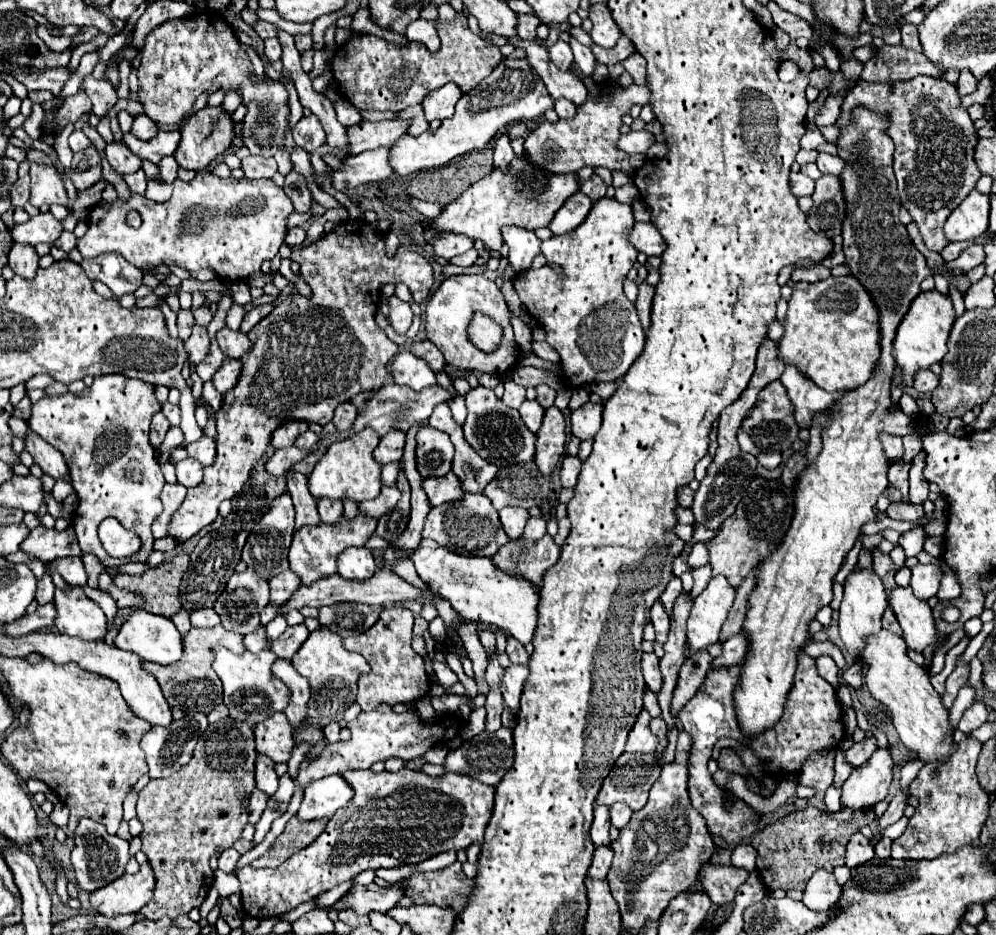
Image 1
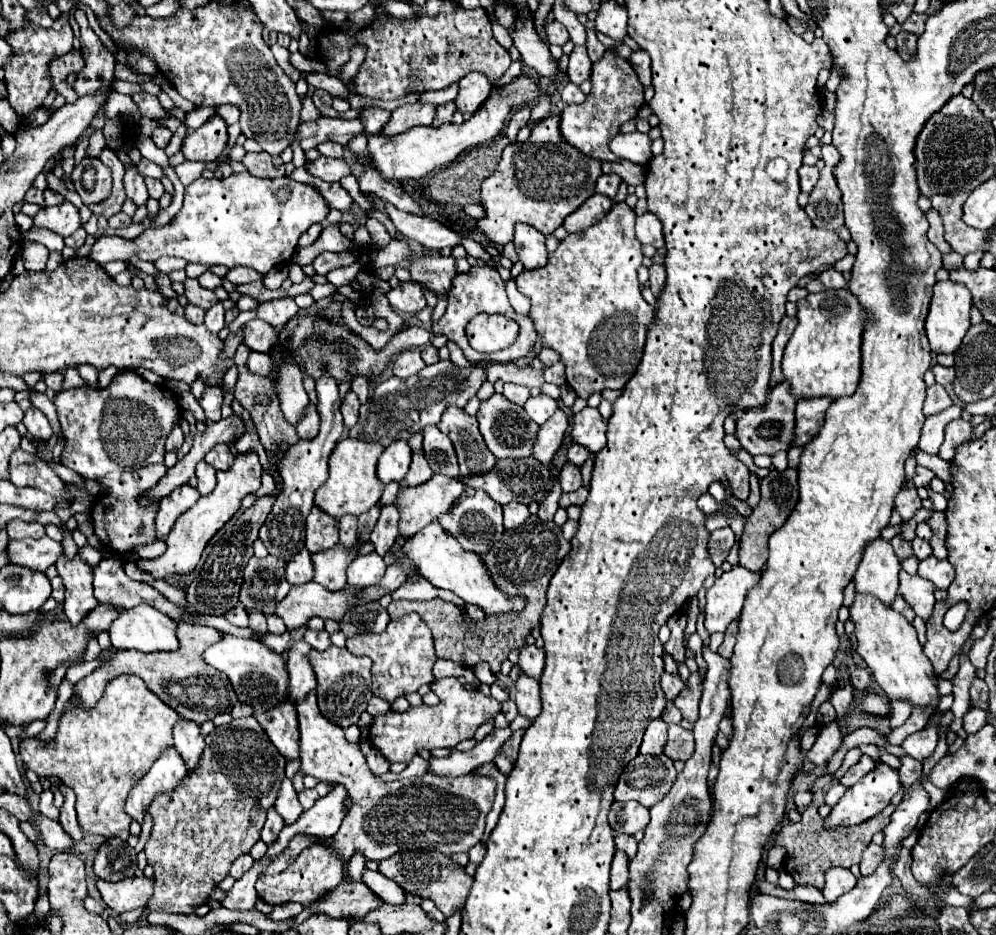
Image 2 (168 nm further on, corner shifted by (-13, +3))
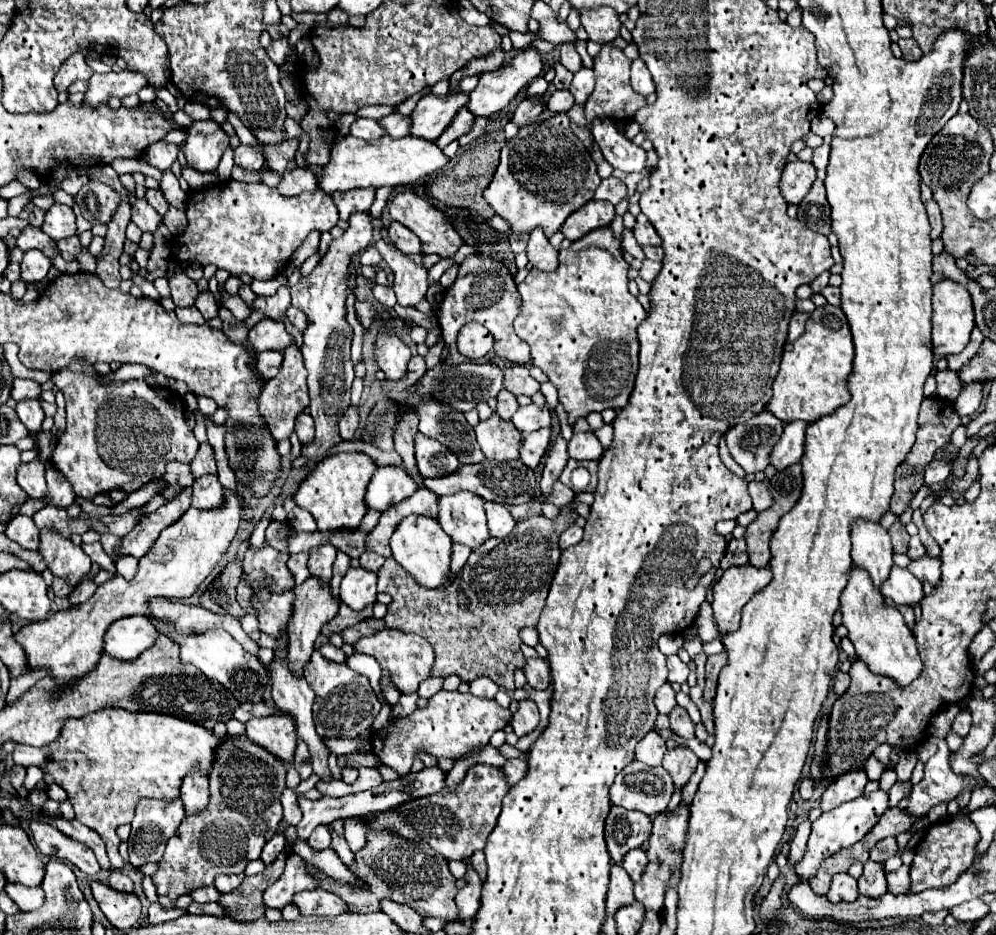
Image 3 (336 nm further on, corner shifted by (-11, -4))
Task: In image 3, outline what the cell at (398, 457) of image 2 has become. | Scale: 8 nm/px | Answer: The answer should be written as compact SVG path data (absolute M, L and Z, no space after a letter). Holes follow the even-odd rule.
M383 465L377 467L377 471L373 473L367 485L365 503L369 505L369 509L385 511L389 505L407 499L415 489L417 485L401 467Z

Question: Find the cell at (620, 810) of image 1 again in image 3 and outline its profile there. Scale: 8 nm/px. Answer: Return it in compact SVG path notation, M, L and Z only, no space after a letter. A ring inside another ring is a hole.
M611 807L605 819L605 841L613 863L621 863L625 853L641 847L651 835L651 817L641 811Z

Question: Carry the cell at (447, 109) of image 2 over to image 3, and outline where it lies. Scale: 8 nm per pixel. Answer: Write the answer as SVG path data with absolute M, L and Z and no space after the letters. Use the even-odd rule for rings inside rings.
M461 107L461 111L453 117L453 123L449 123L449 127L441 133L441 137L435 141L439 147L447 147L453 139L459 139L463 133L469 131L471 123L473 123L473 115L469 111L465 111L465 107Z

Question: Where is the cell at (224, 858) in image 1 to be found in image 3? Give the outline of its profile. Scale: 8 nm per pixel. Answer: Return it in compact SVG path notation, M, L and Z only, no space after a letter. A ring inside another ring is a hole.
M219 875L215 879L215 887L221 893L229 893L229 891L235 891L235 887L239 887L241 881L243 881L243 875Z

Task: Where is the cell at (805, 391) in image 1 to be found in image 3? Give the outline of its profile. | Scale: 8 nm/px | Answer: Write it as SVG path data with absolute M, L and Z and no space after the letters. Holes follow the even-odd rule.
M787 423L785 425L785 433L771 453L771 463L779 471L801 459L803 443L805 443L805 429L807 429L807 423Z

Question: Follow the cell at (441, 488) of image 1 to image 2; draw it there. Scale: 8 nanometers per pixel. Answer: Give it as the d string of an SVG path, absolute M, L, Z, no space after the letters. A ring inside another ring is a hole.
M433 474L421 486L399 488L395 506L399 510L399 536L409 538L419 528L437 520L461 496L465 484L449 476Z

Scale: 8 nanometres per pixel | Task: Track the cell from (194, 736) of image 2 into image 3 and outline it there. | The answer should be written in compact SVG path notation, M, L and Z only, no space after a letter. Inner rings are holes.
M193 771L193 775L187 775L181 785L181 799L185 805L185 813L199 813L201 809L205 809L209 799L207 775L201 775L201 771Z

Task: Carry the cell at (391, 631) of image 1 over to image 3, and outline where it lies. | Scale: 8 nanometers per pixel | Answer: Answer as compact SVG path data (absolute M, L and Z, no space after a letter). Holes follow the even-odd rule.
M383 629L369 637L359 639L353 647L355 647L355 653L365 653L365 655L375 657L379 661L381 669L389 671L393 687L397 687L401 693L415 693L419 683L425 681L427 677L431 677L431 667L433 667L433 659L435 659L433 647L427 639L423 639L419 635L407 635L397 629Z

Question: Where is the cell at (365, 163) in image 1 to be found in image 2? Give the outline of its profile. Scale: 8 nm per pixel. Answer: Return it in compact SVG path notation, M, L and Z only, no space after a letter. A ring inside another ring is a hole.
M319 156L315 162L305 166L307 172L315 178L321 178L325 182L339 182L343 176L349 176L349 164L341 158L325 158Z

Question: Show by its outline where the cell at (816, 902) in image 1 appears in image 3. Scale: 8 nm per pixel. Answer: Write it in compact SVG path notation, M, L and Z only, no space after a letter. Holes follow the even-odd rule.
M839 873L833 877L827 899L831 903L841 903L841 901L855 901L859 897L857 891L857 881L853 877L849 877L847 873Z

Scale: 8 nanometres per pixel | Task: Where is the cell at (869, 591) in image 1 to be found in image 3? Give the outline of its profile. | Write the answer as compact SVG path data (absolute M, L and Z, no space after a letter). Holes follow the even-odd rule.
M857 521L851 527L851 541L853 567L867 571L873 585L881 589L893 567L893 547L887 531L879 523Z

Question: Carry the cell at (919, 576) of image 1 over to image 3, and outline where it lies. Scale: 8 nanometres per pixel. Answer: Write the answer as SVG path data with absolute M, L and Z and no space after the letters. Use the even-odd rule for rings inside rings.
M923 557L917 561L911 561L911 565L907 567L919 581L927 581L933 587L937 583L941 583L941 559L933 559L933 557Z

